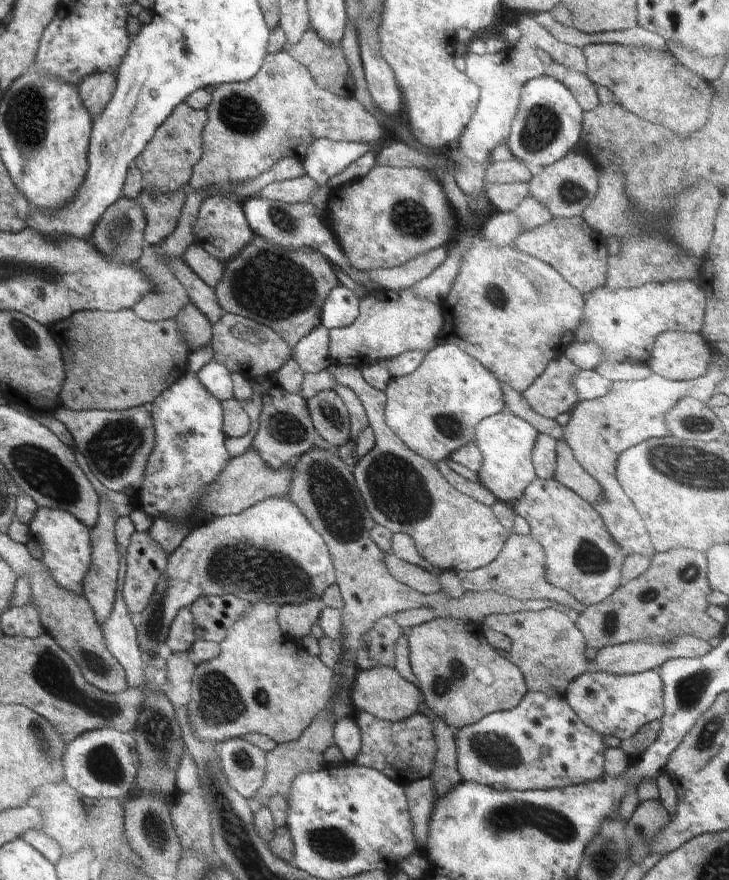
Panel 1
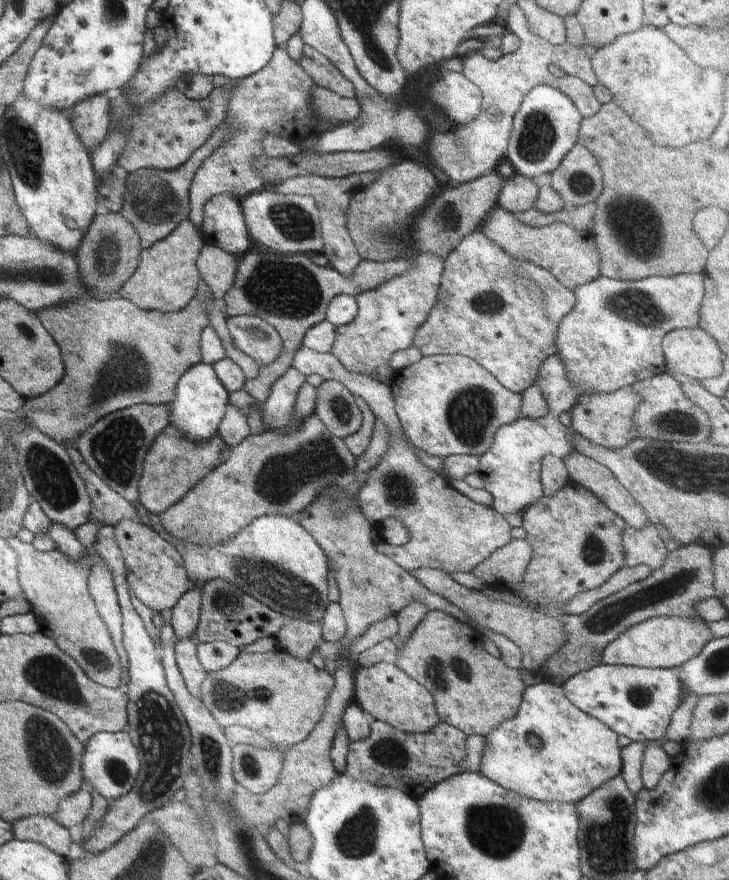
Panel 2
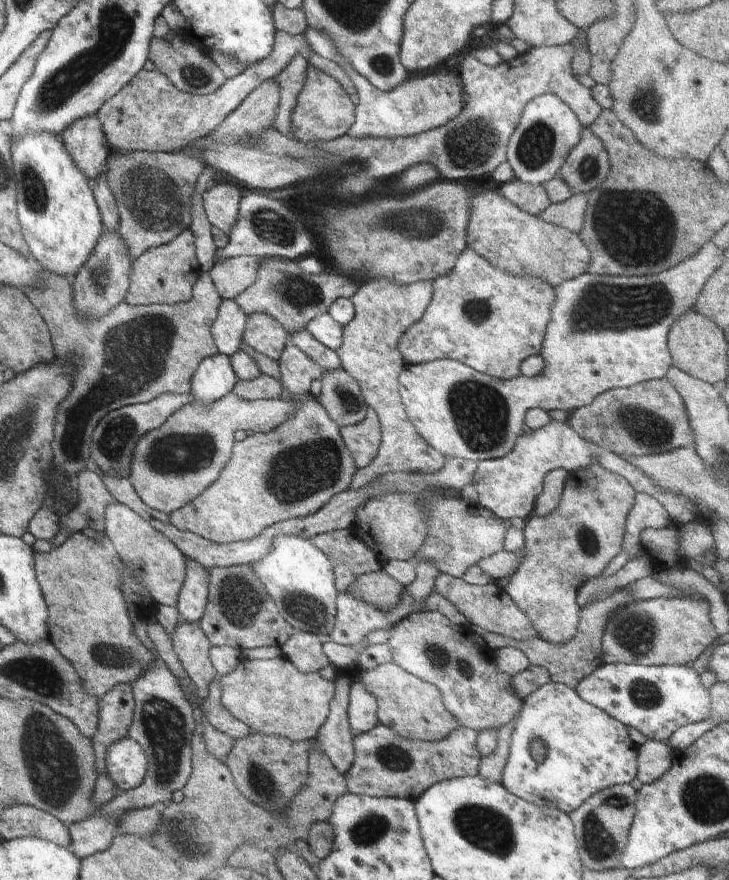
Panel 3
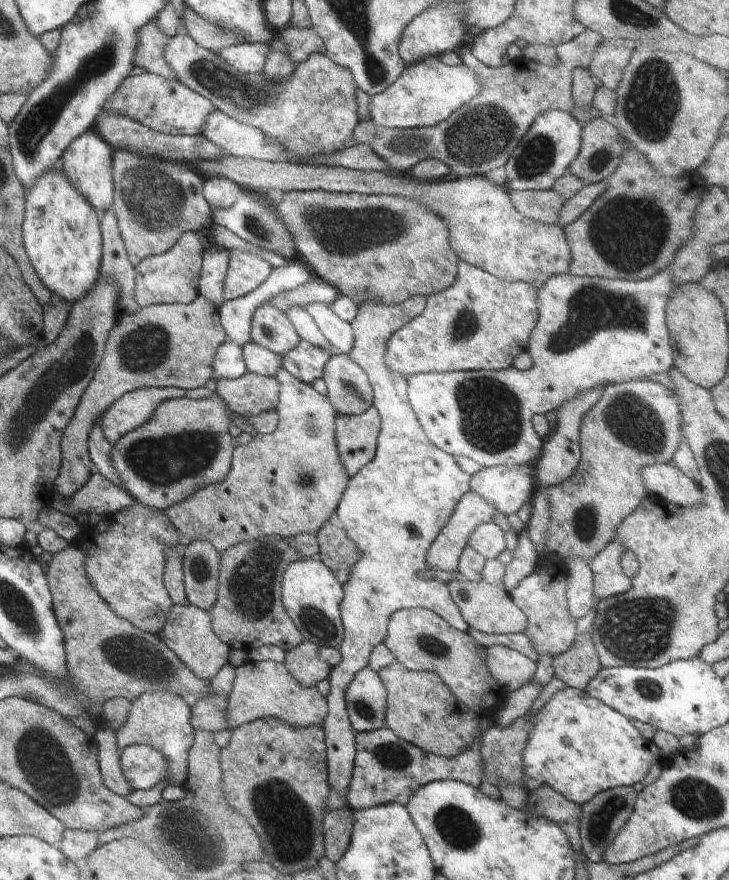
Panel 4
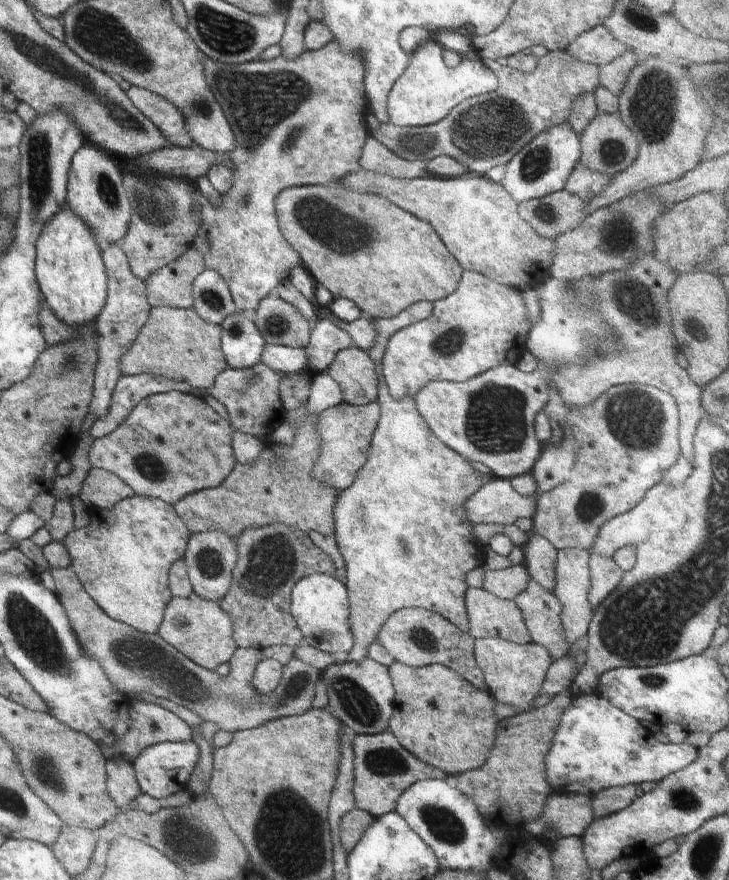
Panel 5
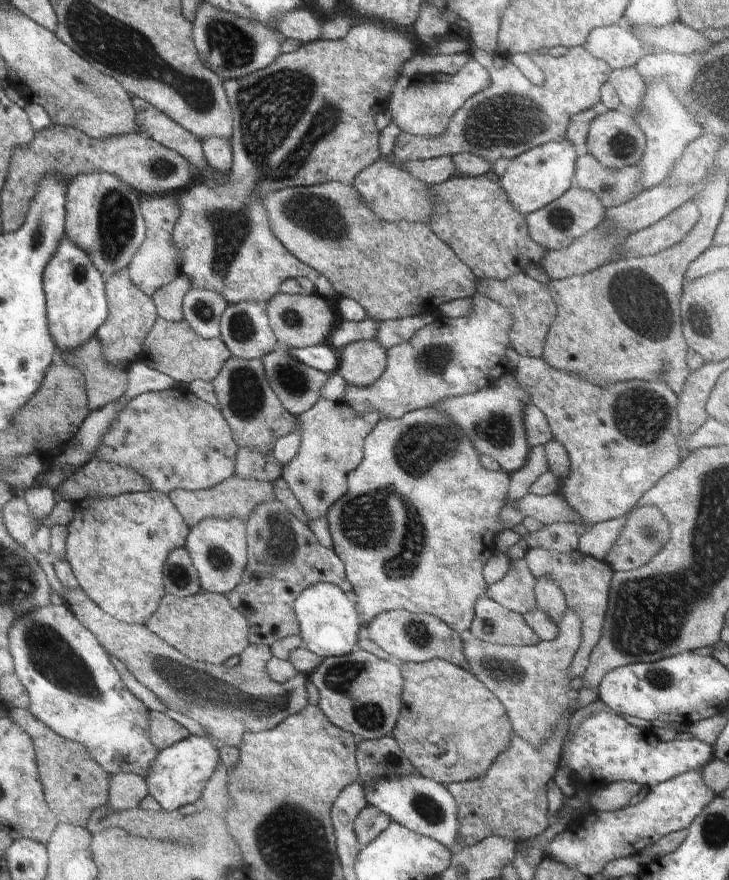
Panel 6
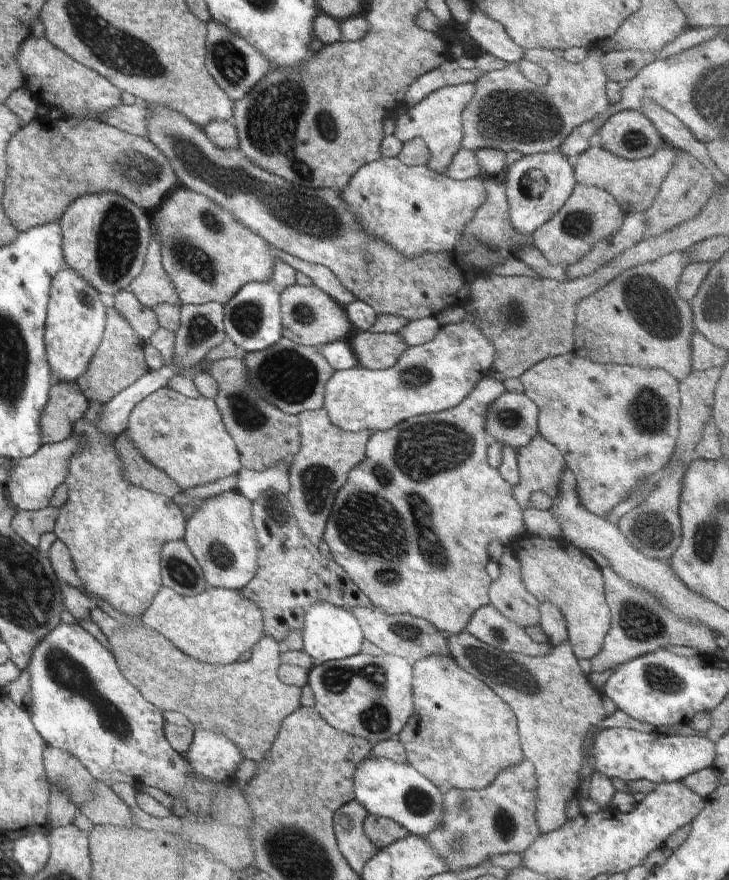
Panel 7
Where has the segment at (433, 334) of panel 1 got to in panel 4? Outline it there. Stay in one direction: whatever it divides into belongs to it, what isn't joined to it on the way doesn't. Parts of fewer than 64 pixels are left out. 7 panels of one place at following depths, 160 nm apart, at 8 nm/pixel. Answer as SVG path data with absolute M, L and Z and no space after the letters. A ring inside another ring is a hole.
M422 295L410 297L402 304L392 306L364 303L359 306L356 318L350 324L355 341L348 356L368 375L373 388L373 405L381 418L381 429L377 438L374 458L349 479L335 510L339 520L338 526L344 529L359 550L358 560L351 568L349 579L342 585L343 599L339 609L344 627L344 638L339 646L340 662L331 668L327 678L331 687L326 698L328 714L323 722L328 767L327 781L329 788L336 791L343 799L347 796L347 790L353 777L356 752L356 731L346 712L346 687L361 668L370 667L378 672L395 661L395 656L383 643L387 635L387 624L392 614L402 609L422 607L435 612L452 628L460 632L466 633L469 629L458 605L450 594L448 585L430 574L427 557L432 543L441 533L442 527L446 526L458 501L471 490L469 483L471 476L458 466L455 457L438 448L428 438L410 406L407 380L402 375L388 370L384 360L389 338L413 318L420 316L426 305L426 297Z

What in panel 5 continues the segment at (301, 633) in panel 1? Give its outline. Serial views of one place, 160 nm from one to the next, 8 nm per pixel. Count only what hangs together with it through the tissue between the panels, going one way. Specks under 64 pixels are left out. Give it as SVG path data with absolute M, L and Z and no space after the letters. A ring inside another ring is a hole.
M52 569L50 572L55 579L56 591L59 601L65 608L71 627L74 629L78 642L82 645L83 651L94 660L101 664L106 676L118 687L120 692L131 698L132 693L147 692L154 696L165 698L175 702L177 705L186 707L194 714L197 714L204 722L210 720L218 724L220 731L234 734L236 731L253 729L268 721L289 717L292 715L304 714L312 707L314 698L314 687L317 678L321 678L321 671L308 666L299 658L293 656L290 662L284 667L283 678L278 686L268 694L263 695L256 691L253 685L253 676L257 664L264 660L263 649L247 649L241 647L236 651L232 658L232 670L226 676L220 676L216 671L208 670L186 658L175 646L162 640L158 633L143 633L127 624L110 618L99 606L90 598L84 590L79 578L73 570Z

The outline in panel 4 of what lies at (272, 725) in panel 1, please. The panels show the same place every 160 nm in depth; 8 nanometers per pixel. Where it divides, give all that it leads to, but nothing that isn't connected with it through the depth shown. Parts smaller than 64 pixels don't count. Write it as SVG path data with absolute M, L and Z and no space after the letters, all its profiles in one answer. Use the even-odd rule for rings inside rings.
M251 659L245 665L235 663L235 666L236 677L232 683L225 716L228 729L234 730L240 725L270 717L282 719L294 727L322 725L325 721L328 714L327 699L318 693L316 687L304 688L298 684L298 681L290 676L286 663Z

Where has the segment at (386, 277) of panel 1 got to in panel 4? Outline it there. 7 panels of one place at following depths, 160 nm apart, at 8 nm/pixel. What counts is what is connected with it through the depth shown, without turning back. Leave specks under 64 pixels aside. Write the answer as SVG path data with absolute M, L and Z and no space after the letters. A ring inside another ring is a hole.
M320 277L310 279L301 287L276 295L268 303L274 305L279 311L287 314L292 307L304 307L307 304L321 302L325 305L332 304L338 298L338 289L331 287L330 283L324 282ZM248 371L237 379L211 380L208 386L222 397L230 411L247 415L275 409L279 403L280 383L274 377Z

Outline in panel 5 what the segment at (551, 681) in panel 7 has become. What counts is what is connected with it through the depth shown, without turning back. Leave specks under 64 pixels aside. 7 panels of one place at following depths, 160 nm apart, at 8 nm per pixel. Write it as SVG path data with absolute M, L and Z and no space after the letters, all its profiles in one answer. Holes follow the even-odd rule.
M567 548L557 551L555 579L556 588L553 592L562 603L561 621L566 642L571 647L576 640L580 640L582 636L586 636L590 621L593 617L593 608L588 602L588 593L591 585L590 569L589 569L590 552L577 549ZM502 638L475 639L474 656L484 673L487 690L498 702L516 706L521 713L534 710L532 702L540 695L546 671L553 663L549 650L538 643L521 645Z

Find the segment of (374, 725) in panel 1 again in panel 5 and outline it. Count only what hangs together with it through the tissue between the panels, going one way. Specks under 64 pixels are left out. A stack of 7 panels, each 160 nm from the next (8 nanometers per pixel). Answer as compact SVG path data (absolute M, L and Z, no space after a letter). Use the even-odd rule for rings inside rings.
M390 732L375 735L356 735L352 743L354 751L353 773L356 806L374 817L379 817L395 810L395 800L415 782L428 779L446 778L445 772L424 764L413 754L400 746Z

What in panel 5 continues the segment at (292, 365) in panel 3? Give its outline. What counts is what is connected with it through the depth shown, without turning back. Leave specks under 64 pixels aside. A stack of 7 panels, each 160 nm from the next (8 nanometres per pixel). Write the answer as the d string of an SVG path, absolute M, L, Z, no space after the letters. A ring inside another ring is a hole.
M323 318L312 327L309 343L305 346L312 374L324 373L344 348L354 346L353 338L332 319Z

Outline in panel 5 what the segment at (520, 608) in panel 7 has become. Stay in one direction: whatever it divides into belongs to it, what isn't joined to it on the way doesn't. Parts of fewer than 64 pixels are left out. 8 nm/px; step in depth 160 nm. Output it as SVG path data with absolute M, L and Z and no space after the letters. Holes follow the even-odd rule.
M522 563L499 571L486 571L483 588L495 597L512 601L526 590L529 580L527 567Z

